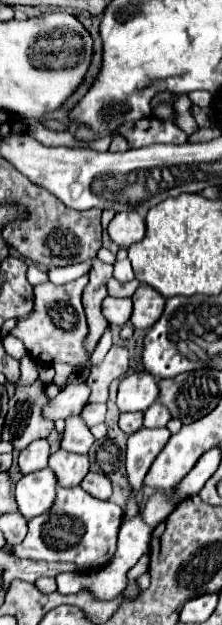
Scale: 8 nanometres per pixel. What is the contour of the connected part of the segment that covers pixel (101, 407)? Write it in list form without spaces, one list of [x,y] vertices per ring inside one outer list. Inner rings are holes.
[[[95,403],[95,405],[87,405],[81,413],[81,417],[85,419],[85,423],[89,427],[93,425],[99,425],[105,421],[105,413],[107,413],[107,405],[105,403]]]

